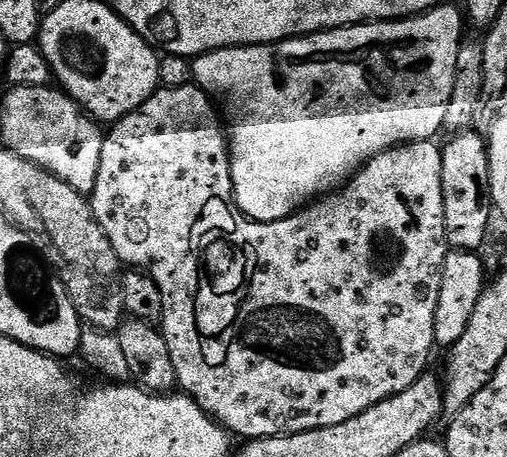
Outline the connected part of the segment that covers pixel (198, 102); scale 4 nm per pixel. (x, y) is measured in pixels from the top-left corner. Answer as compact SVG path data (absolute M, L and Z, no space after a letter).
M196 84L178 89L158 88L157 92L150 97L134 113L128 113L123 120L116 122L112 126L110 133L106 132L103 137L103 151L99 161L99 171L95 187L91 194L91 204L93 214L103 227L107 239L111 239L111 247L115 247L115 255L119 255L122 266L128 267L133 271L144 271L159 287L159 292L163 294L163 319L159 326L167 339L167 347L171 351L171 363L175 363L175 375L177 384L188 396L192 397L204 413L208 413L214 421L218 422L222 429L230 434L245 437L241 439L260 439L263 437L290 437L292 433L306 433L312 429L322 429L323 427L335 427L339 423L347 423L347 419L355 419L363 411L367 411L373 405L378 405L383 399L399 395L407 391L420 379L422 373L426 372L429 361L429 352L435 349L433 336L435 335L435 307L439 303L439 287L441 286L441 276L443 275L443 263L447 252L447 242L445 239L445 220L443 219L443 179L441 178L441 151L442 146L436 145L436 140L411 141L407 145L398 145L395 149L389 149L386 153L379 154L378 157L366 163L358 171L357 176L352 178L340 191L310 204L308 207L296 212L291 217L285 217L282 221L252 221L246 217L237 206L237 200L233 194L233 176L229 166L229 142L226 130L223 128L222 118L215 108L214 102L209 94L197 88Z

